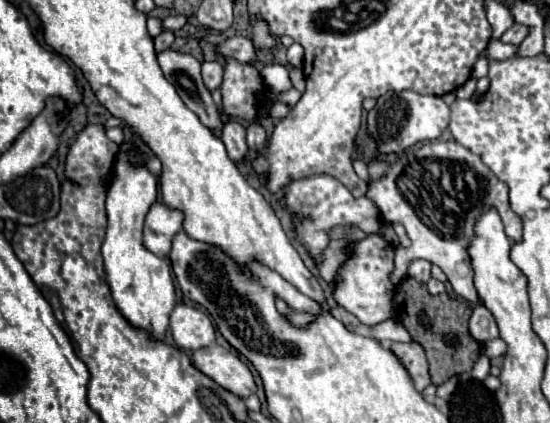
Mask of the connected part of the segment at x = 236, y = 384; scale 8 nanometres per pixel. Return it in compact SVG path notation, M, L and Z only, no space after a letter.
M210 345L194 351L192 361L204 375L238 397L248 397L256 391L250 367L238 355L220 345Z

